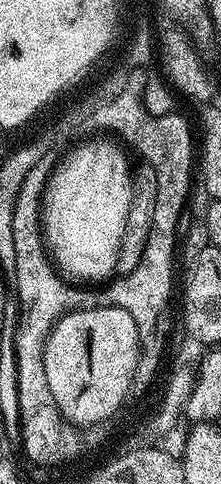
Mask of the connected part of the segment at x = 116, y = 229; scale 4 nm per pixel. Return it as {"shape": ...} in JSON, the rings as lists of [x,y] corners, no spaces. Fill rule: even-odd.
{"shape":[[[83,129],[71,137],[68,148],[73,151],[55,167],[42,197],[42,234],[54,264],[68,278],[75,281],[81,279],[83,283],[101,283],[116,272],[127,211],[133,198],[131,165],[129,169],[124,148],[117,146],[114,141],[108,144],[104,144],[104,141],[87,141],[87,133]]]}

